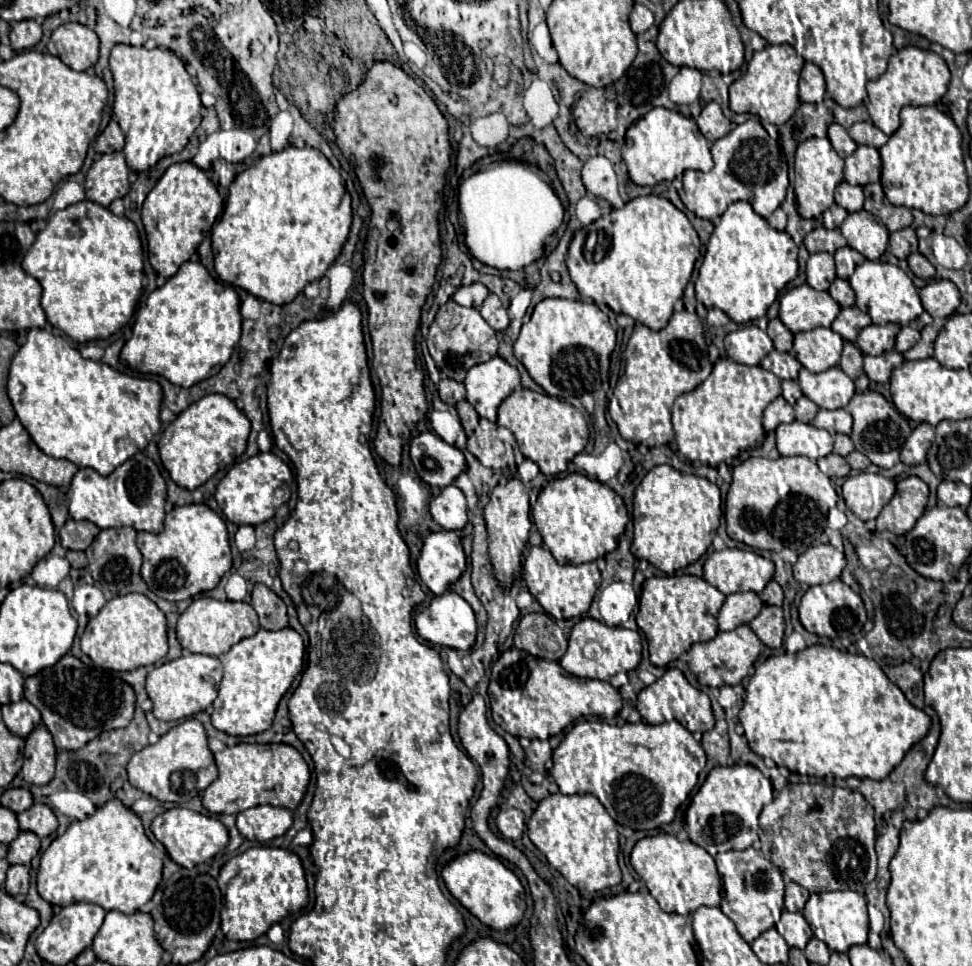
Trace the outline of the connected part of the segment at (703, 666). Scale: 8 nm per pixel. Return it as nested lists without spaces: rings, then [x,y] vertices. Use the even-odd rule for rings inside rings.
[[[742,624],[730,632],[718,632],[716,638],[700,644],[692,644],[690,648],[690,670],[698,678],[700,684],[720,688],[720,686],[736,686],[740,684],[746,676],[752,674],[754,662],[762,650],[762,642],[758,636],[750,630],[748,624]]]

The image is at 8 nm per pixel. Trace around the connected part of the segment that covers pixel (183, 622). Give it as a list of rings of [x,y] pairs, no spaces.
[[[208,596],[192,600],[192,604],[182,612],[176,624],[178,642],[182,648],[188,648],[196,654],[220,656],[228,652],[242,638],[254,636],[260,630],[256,610],[248,602],[232,602],[232,600],[214,600]]]

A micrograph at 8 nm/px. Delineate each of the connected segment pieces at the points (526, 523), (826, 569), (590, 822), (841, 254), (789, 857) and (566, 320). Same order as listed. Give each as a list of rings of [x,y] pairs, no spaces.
[[[510,478],[498,484],[492,494],[490,502],[484,510],[488,538],[490,538],[490,562],[494,566],[496,578],[502,586],[508,586],[522,566],[522,550],[528,546],[528,532],[530,532],[530,504],[528,504],[528,488],[518,480]]]
[[[818,544],[798,556],[798,562],[794,564],[794,578],[808,586],[828,584],[840,578],[844,566],[844,552],[836,550],[832,544]]]
[[[592,794],[546,796],[538,802],[538,808],[528,820],[528,836],[532,844],[546,856],[550,866],[556,868],[578,890],[598,892],[616,886],[622,880],[618,866],[616,822]]]
[[[850,246],[834,252],[834,258],[836,258],[836,276],[844,278],[844,280],[848,280],[852,276],[854,268],[864,262],[864,256],[860,252],[854,252],[854,248],[850,248]]]
[[[788,784],[760,814],[760,842],[770,846],[772,864],[780,868],[784,878],[804,886],[808,892],[856,890],[872,882],[876,878],[874,840],[874,808],[858,790],[824,784]]]
[[[546,298],[536,304],[530,320],[522,324],[520,336],[514,342],[514,356],[526,366],[534,382],[538,382],[550,396],[568,400],[572,396],[580,398],[586,392],[592,394],[594,390],[600,390],[604,382],[608,382],[608,364],[614,344],[616,344],[616,332],[610,326],[608,316],[600,312],[600,308],[594,302]]]

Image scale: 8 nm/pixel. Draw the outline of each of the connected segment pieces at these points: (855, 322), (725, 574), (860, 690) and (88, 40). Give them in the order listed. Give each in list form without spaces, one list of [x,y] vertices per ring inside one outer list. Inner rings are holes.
[[[856,304],[854,306],[848,306],[848,308],[842,308],[840,314],[836,316],[836,320],[832,322],[832,330],[838,332],[844,340],[856,344],[856,338],[858,338],[858,332],[862,328],[866,328],[870,324],[870,316],[866,312],[862,312]]]
[[[724,548],[712,552],[704,562],[704,580],[720,592],[762,592],[774,576],[774,562],[754,550]]]
[[[822,644],[808,646],[796,654],[770,656],[764,664],[756,666],[738,718],[750,748],[758,756],[768,756],[776,766],[786,766],[790,772],[816,778],[858,776],[882,780],[930,728],[930,718],[906,700],[902,690],[886,678],[874,660]]]
[[[68,22],[52,32],[48,50],[52,54],[58,54],[70,68],[84,72],[98,60],[98,36],[84,24]],[[56,44],[62,44],[62,54],[56,50]]]

